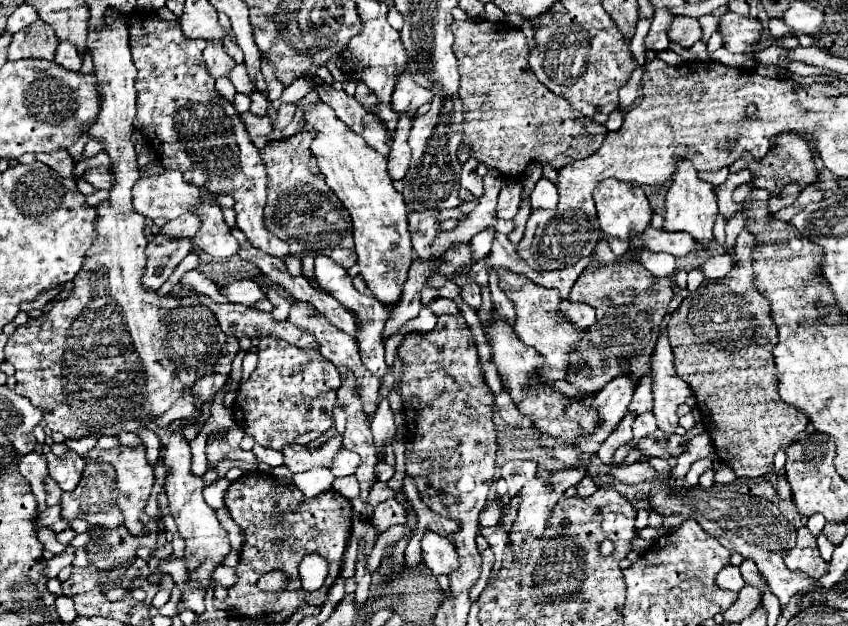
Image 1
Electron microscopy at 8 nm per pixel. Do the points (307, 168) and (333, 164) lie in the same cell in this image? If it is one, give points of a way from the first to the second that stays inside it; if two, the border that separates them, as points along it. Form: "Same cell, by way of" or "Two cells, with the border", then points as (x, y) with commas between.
Two cells, with the border (311, 150), (311, 153), (317, 158), (317, 167), (325, 176), (327, 185), (333, 189), (335, 195), (342, 201), (342, 204), (351, 216)

